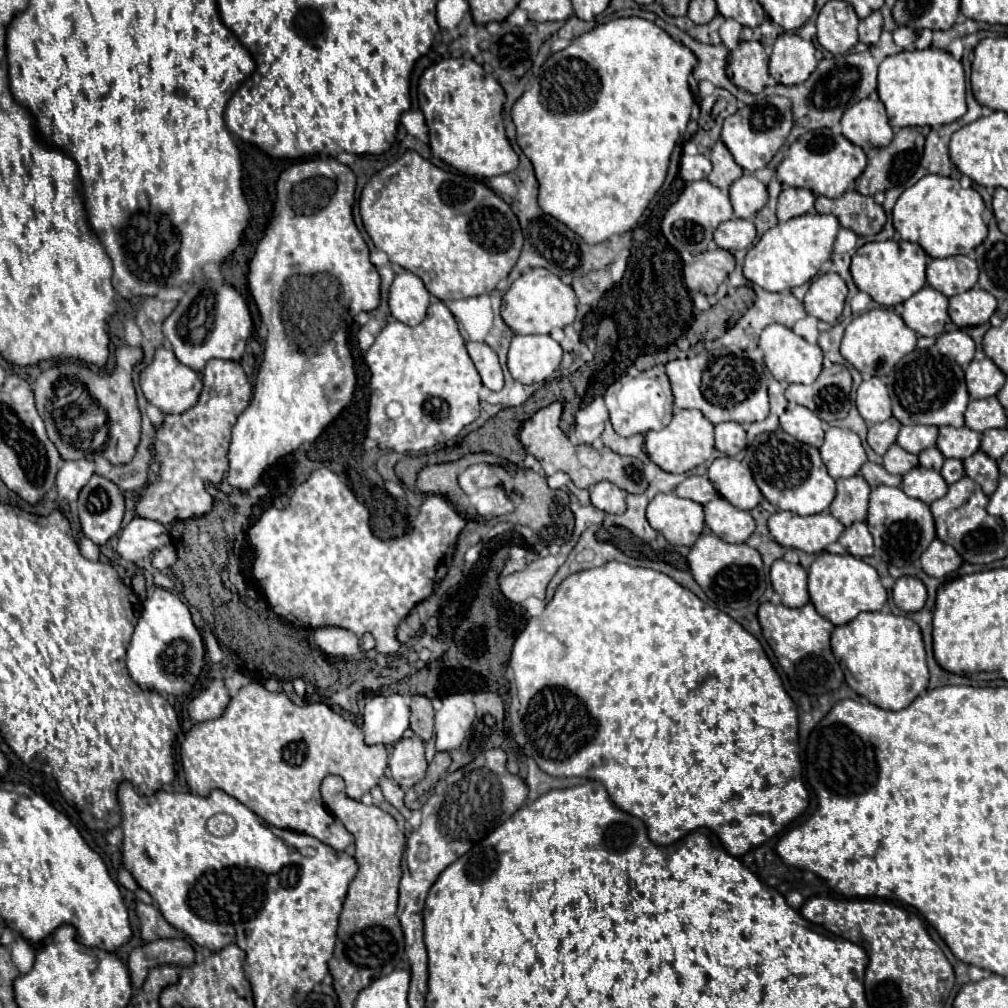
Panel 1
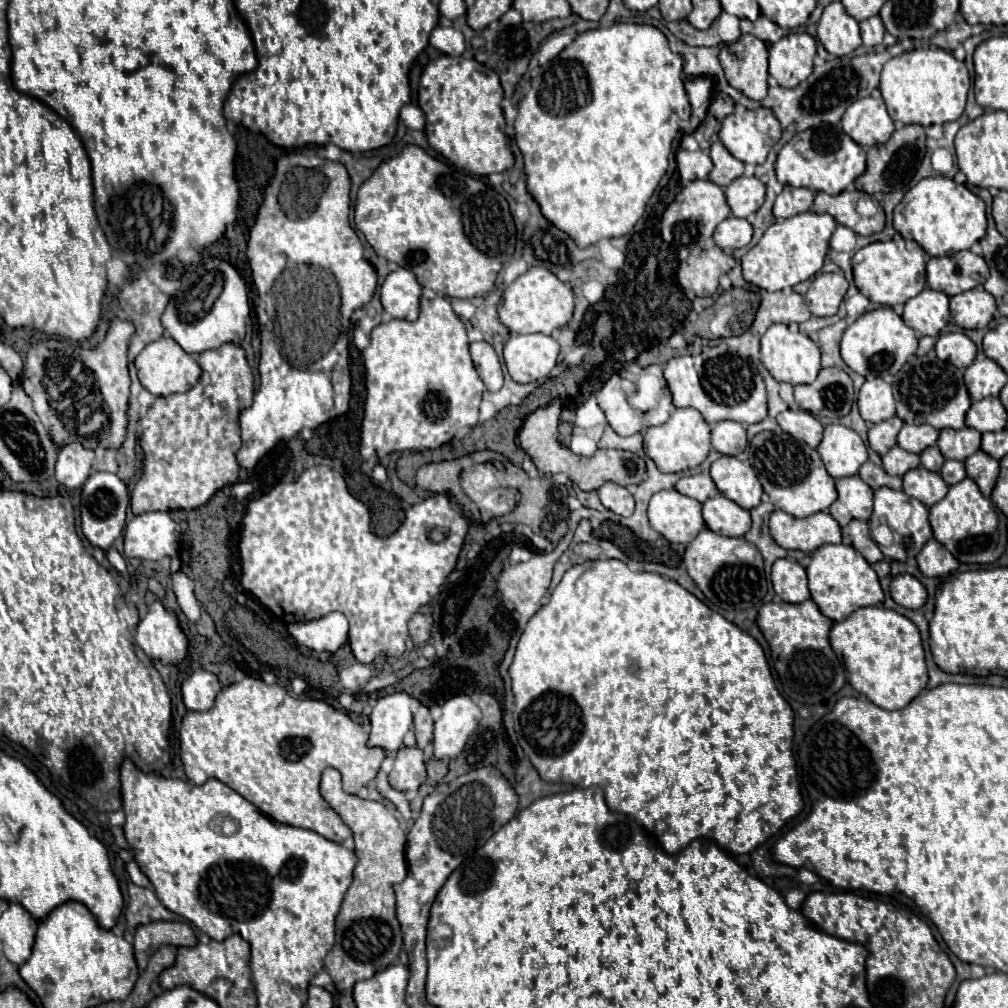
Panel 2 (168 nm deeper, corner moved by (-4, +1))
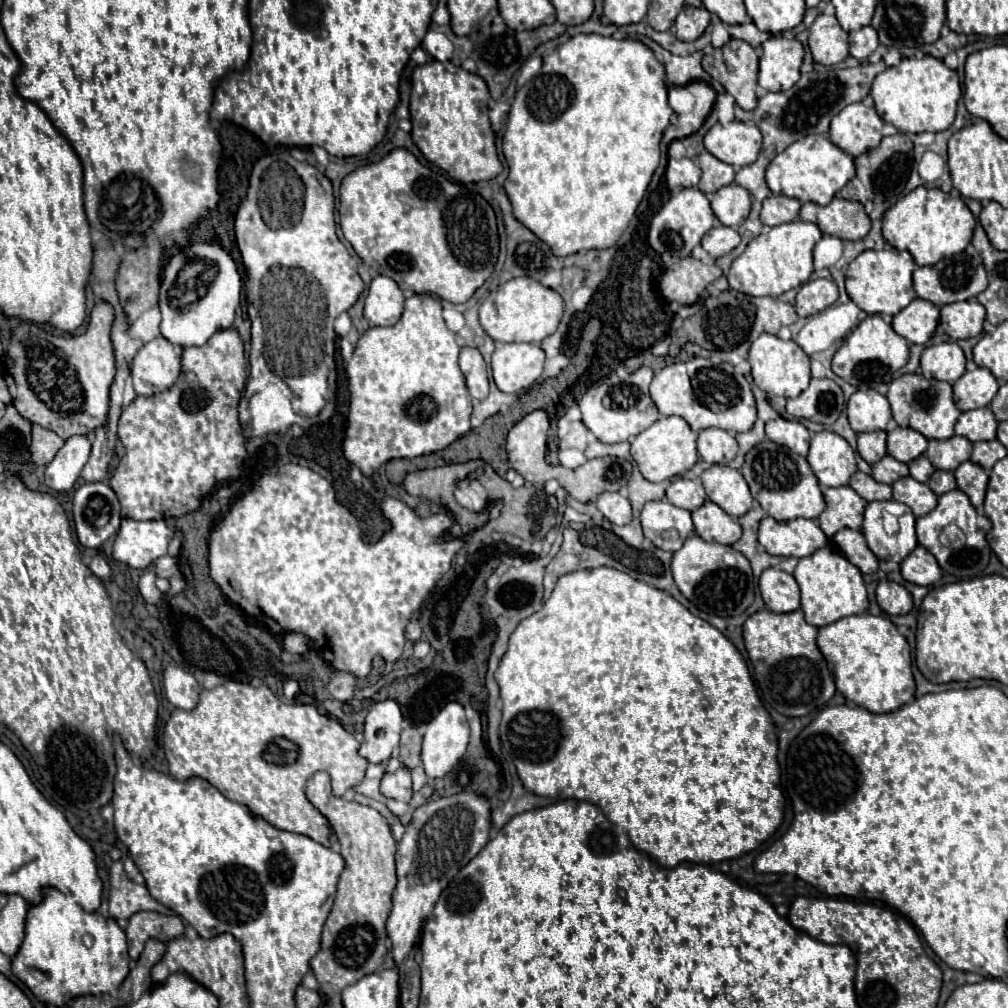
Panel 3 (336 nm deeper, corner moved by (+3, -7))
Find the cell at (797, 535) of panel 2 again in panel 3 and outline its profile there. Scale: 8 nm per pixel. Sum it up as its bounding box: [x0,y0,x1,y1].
[757,516,827,558]

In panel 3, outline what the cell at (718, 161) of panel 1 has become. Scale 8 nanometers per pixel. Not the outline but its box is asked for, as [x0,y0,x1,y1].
[697,150,735,194]

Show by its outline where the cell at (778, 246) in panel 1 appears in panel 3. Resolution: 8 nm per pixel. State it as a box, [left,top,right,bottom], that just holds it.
[729,220,821,296]

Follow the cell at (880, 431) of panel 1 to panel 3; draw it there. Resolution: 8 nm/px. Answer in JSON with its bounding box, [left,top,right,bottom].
[857,432,887,464]

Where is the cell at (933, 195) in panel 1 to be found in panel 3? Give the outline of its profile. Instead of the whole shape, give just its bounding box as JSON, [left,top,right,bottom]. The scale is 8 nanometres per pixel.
[883,186,975,266]

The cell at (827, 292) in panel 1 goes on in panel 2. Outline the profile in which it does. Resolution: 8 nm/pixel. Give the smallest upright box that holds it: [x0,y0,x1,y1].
[804,274,848,316]

